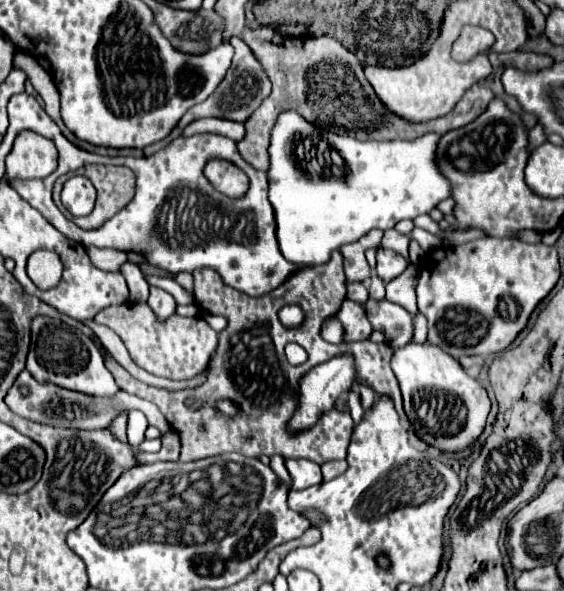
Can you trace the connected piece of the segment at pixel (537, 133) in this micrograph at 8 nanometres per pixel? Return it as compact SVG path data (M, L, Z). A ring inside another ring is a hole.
M536 124L529 132L529 152L531 152L536 147L545 143L548 137L544 133L542 125Z

